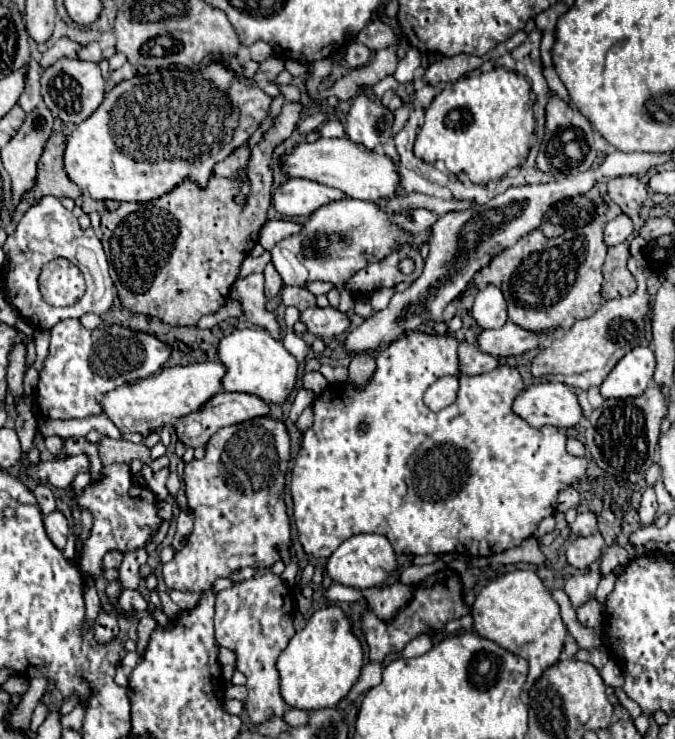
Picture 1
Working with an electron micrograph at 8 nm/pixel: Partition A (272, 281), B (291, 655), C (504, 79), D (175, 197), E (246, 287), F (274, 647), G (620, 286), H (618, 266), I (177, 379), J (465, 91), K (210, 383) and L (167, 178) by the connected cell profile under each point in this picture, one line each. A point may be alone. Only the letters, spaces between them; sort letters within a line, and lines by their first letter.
A
B
C J
D
E
F
G H
I K
L

